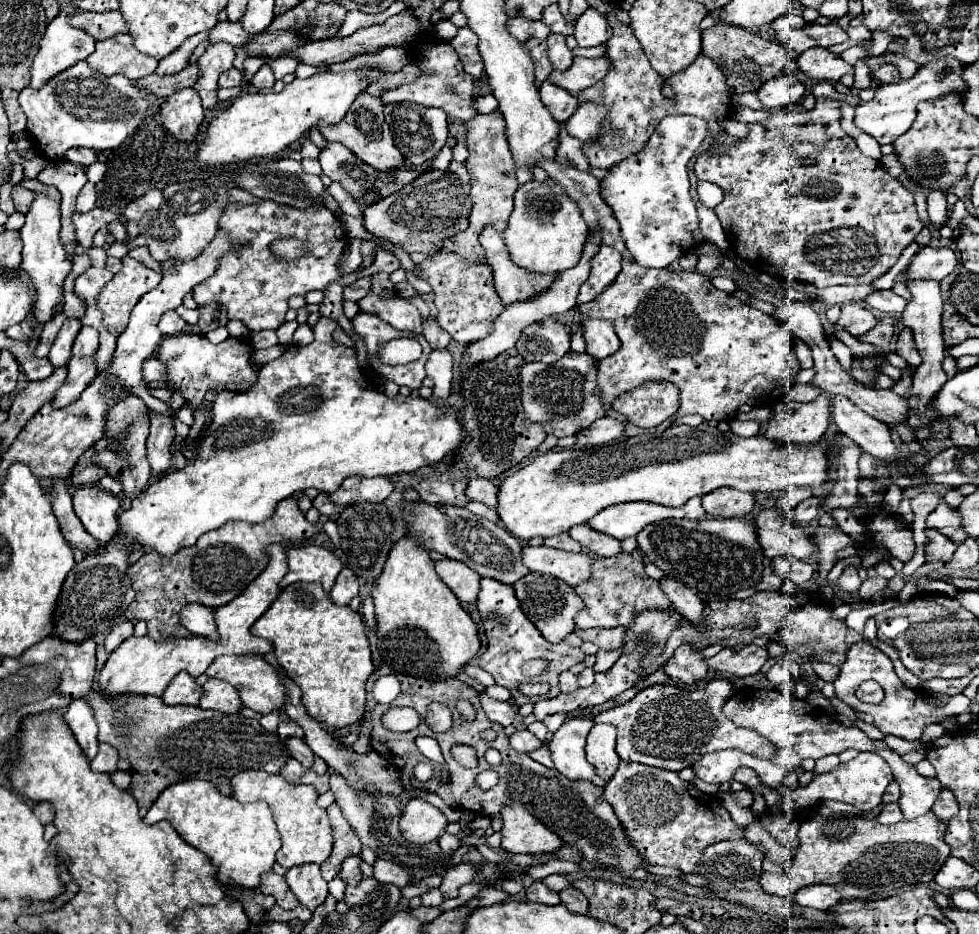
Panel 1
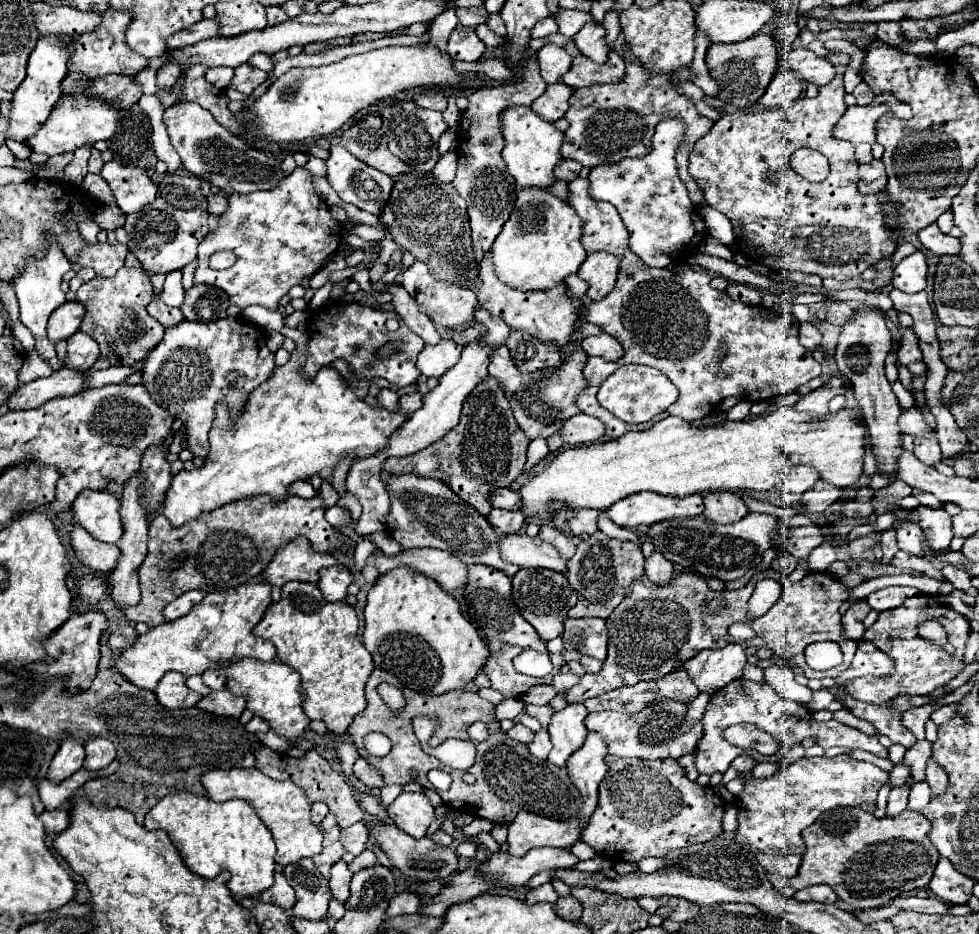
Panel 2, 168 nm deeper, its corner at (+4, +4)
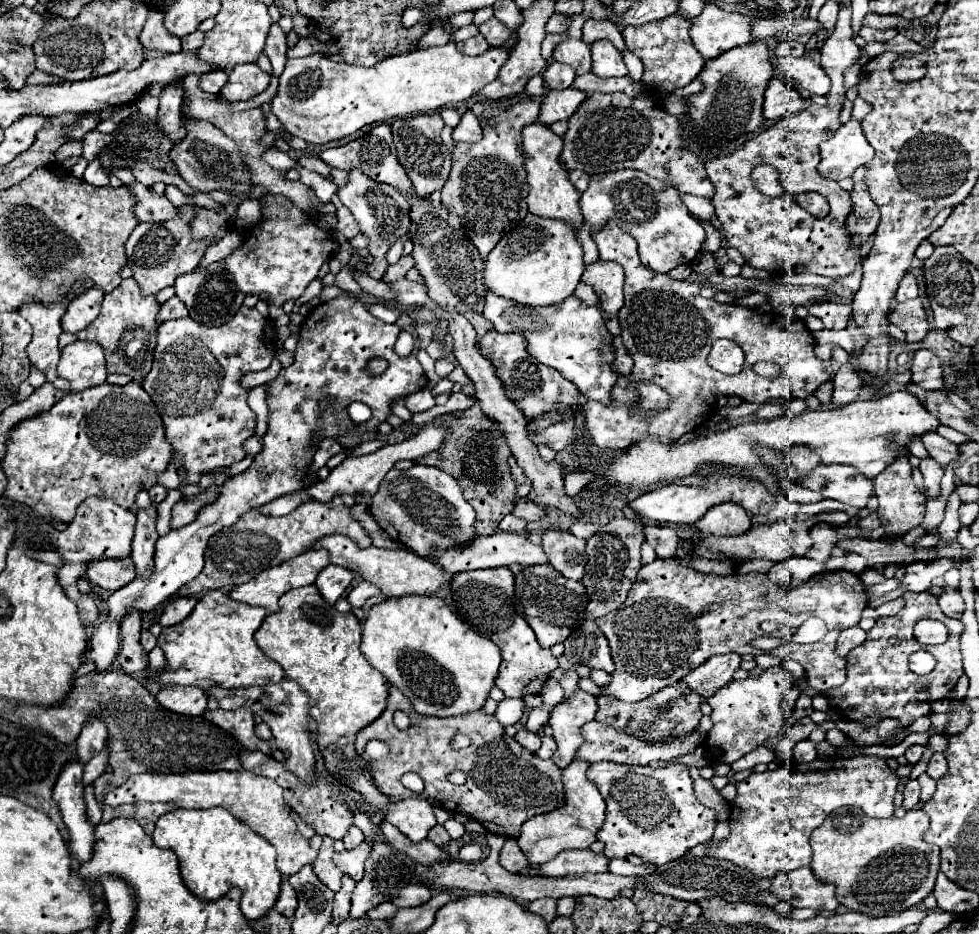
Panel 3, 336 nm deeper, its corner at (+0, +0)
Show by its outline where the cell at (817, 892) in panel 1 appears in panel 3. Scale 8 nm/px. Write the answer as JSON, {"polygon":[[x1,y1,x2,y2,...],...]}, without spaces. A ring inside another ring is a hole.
{"polygon":[[809,866,776,874,770,885,770,893,774,893,778,899,781,897,782,900,788,901,792,907,812,907,830,911,838,907,836,887,818,881]]}

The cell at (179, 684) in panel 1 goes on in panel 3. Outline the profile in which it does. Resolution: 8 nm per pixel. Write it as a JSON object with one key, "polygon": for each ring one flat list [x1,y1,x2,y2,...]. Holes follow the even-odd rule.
{"polygon":[[166,685,156,695,162,707,180,715,202,715,206,711,206,695,198,687,182,687,182,685]]}

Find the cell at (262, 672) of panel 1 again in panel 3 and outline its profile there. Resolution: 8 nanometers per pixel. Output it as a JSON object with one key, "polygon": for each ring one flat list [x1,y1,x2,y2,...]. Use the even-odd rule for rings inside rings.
{"polygon":[[282,679,274,685,262,685,262,687,246,687,246,689,224,689,224,687,210,687,208,695,216,697,218,705,226,711,234,711,238,707,252,709,254,715,260,715,262,721,272,729,276,747,284,753,284,767,294,773,300,781,306,781,306,785,314,785,316,771,314,771,314,749,310,733,306,731,306,723,310,719,310,699,308,695,290,679]]}

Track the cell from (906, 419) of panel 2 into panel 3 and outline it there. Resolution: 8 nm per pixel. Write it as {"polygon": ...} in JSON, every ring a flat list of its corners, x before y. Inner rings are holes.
{"polygon":[[926,433,926,435,922,437,922,443,924,443,924,447,928,449,930,457,936,459,936,461,942,465,942,469,946,469,950,463,954,463,954,461,958,459,958,455,960,455,958,445,946,441,946,439,940,437,938,433]]}

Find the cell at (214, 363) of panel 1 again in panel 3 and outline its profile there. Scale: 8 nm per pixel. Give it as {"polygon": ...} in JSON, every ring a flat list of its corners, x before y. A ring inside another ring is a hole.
{"polygon":[[240,307,240,311,220,327,206,327,190,317,162,321,156,329,156,351,154,365,148,377,142,381,144,391,152,397,154,405,162,413,166,439,172,445,172,455,178,457,176,469,184,469,188,473,190,483,198,483,202,473,210,473,216,469,230,467,236,461,246,457,242,449,242,441,254,435,256,413,248,407,246,397,248,391,240,385,240,379,246,371,268,369,272,363,274,347,274,325,270,319,264,319,256,307]]}

